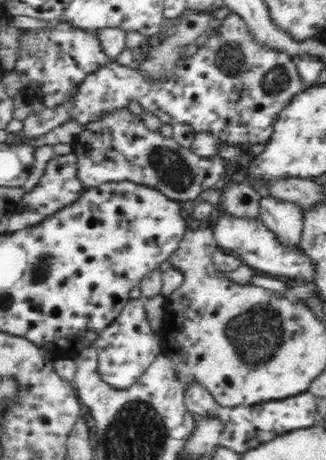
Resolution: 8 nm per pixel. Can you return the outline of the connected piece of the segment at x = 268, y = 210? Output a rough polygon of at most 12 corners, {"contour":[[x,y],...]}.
{"contour":[[261,198],[261,221],[287,249],[303,252],[304,214]]}

